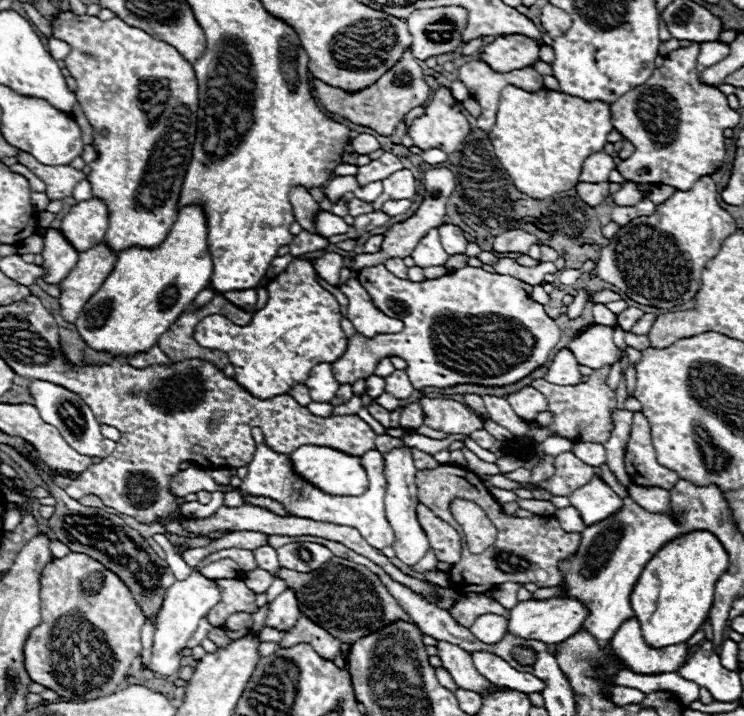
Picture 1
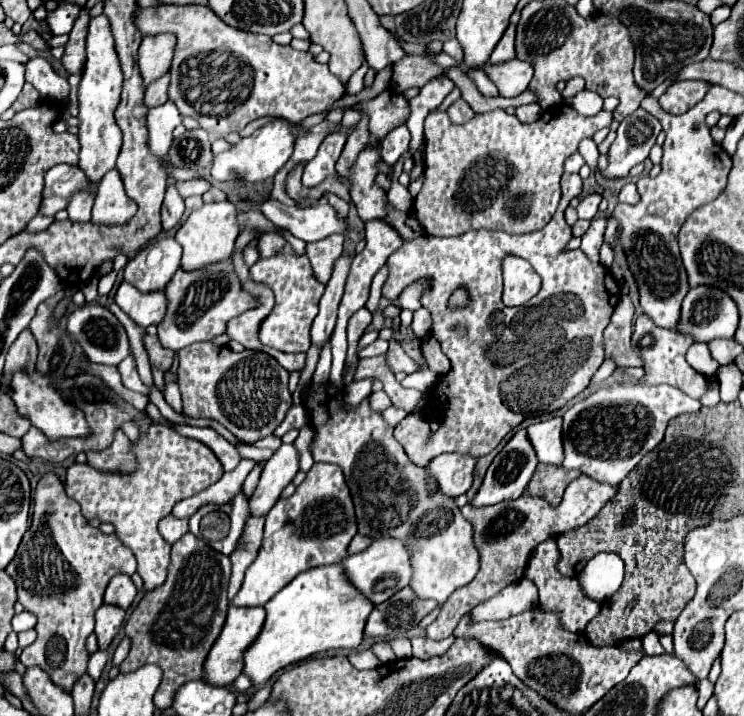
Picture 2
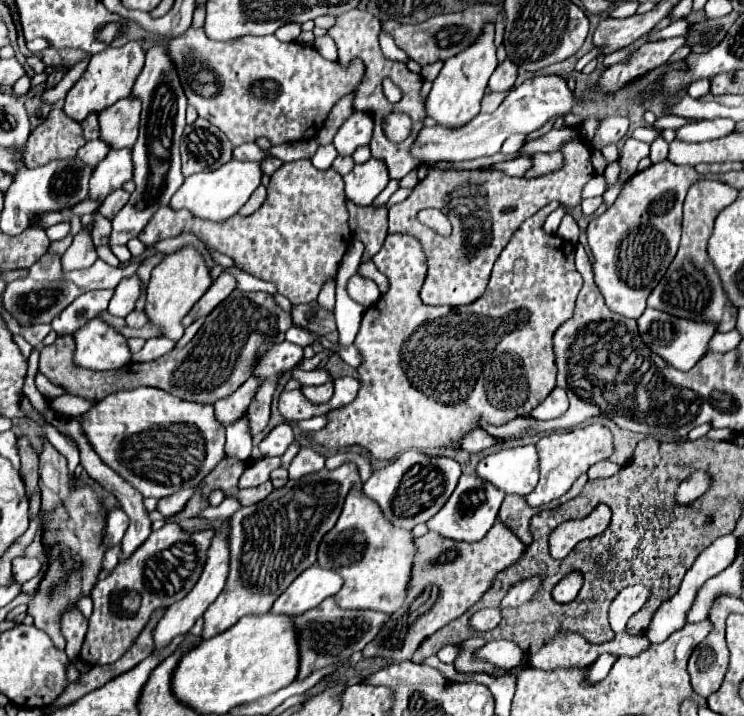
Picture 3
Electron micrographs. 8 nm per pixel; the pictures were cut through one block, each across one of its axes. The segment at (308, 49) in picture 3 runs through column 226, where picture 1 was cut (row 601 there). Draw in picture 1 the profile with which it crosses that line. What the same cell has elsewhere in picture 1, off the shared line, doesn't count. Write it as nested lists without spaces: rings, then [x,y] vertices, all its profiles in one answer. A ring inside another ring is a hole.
[[[70,552],[64,558],[54,558],[44,566],[40,588],[42,624],[30,632],[24,644],[24,664],[32,682],[54,690],[66,700],[94,700],[116,692],[128,674],[132,660],[142,650],[140,630],[144,614],[128,586],[98,560],[86,554]]]

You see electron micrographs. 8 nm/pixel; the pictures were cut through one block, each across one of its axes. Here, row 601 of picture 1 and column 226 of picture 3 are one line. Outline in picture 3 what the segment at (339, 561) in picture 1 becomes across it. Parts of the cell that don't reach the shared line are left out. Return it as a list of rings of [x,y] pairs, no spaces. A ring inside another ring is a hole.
[[[236,290],[232,292],[232,296],[228,296],[228,300],[224,300],[224,304],[220,304],[220,308],[208,314],[208,318],[204,320],[202,328],[196,332],[192,342],[188,342],[184,348],[164,354],[158,360],[144,364],[130,362],[118,370],[92,372],[72,364],[74,338],[58,336],[54,344],[44,346],[40,350],[40,372],[52,384],[62,386],[68,394],[92,402],[100,402],[116,390],[154,386],[182,400],[214,404],[216,400],[232,394],[240,384],[244,384],[252,376],[258,356],[262,356],[276,342],[284,342],[284,332],[290,326],[292,326],[290,314],[280,310],[270,294],[266,292],[244,294],[242,290]]]

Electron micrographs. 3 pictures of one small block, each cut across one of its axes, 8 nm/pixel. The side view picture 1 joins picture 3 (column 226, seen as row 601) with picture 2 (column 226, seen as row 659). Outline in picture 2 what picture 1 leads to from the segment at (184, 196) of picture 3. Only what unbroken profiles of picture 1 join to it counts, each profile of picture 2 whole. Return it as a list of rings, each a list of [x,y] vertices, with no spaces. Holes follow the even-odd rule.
[[[272,122],[262,128],[258,128],[252,136],[242,138],[238,144],[234,144],[228,152],[222,152],[214,158],[212,164],[212,178],[214,180],[234,180],[240,178],[244,182],[264,182],[268,178],[274,178],[276,172],[288,162],[294,148],[294,136],[286,122]]]

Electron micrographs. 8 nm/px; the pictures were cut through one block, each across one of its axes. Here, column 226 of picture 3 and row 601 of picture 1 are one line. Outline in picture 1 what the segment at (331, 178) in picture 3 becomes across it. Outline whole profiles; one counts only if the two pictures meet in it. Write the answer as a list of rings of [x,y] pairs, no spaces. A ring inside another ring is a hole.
[[[240,576],[236,578],[218,578],[216,586],[220,588],[220,604],[212,608],[212,612],[206,616],[212,626],[224,626],[226,618],[234,612],[246,612],[254,614],[260,608],[256,606],[256,594],[244,584]]]

